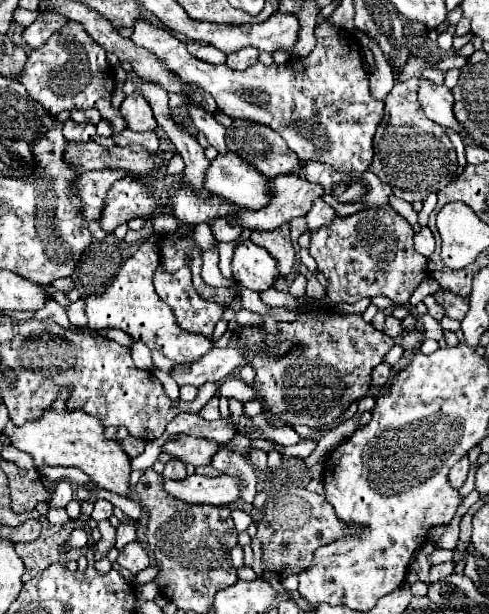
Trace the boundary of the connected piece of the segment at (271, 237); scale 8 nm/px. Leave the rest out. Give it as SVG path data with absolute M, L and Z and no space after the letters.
M281 225L279 229L273 229L273 231L253 231L249 239L255 245L267 249L271 257L275 257L275 261L279 265L279 273L283 277L287 277L291 273L297 253L289 239L289 225Z

